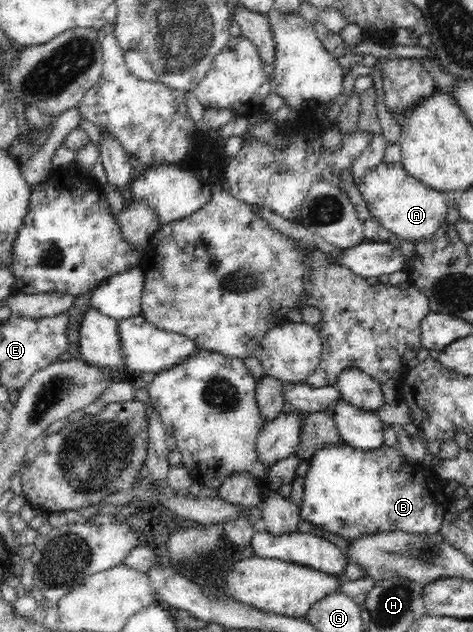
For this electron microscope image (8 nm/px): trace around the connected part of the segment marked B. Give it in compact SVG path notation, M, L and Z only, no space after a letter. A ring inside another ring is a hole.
M347 443L331 445L317 451L309 462L300 514L301 519L311 523L313 527L343 537L348 542L369 534L393 531L431 536L443 529L445 514L449 512L447 496L440 490L437 478L432 475L432 467L421 463L411 464L398 446L388 448L383 444L378 449L363 451Z

